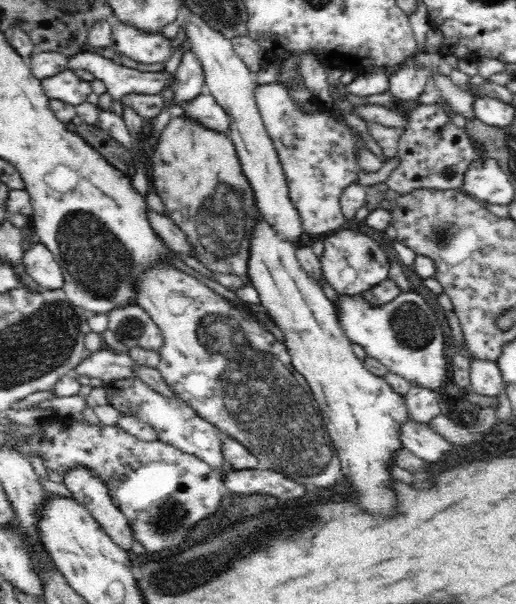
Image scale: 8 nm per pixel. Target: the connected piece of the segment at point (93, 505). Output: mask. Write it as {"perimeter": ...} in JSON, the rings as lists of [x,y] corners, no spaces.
{"perimeter":[[[74,470],[64,477],[64,484],[72,492],[77,504],[95,518],[113,543],[124,549],[130,549],[134,545],[128,520],[112,503],[99,479],[87,471]]]}

